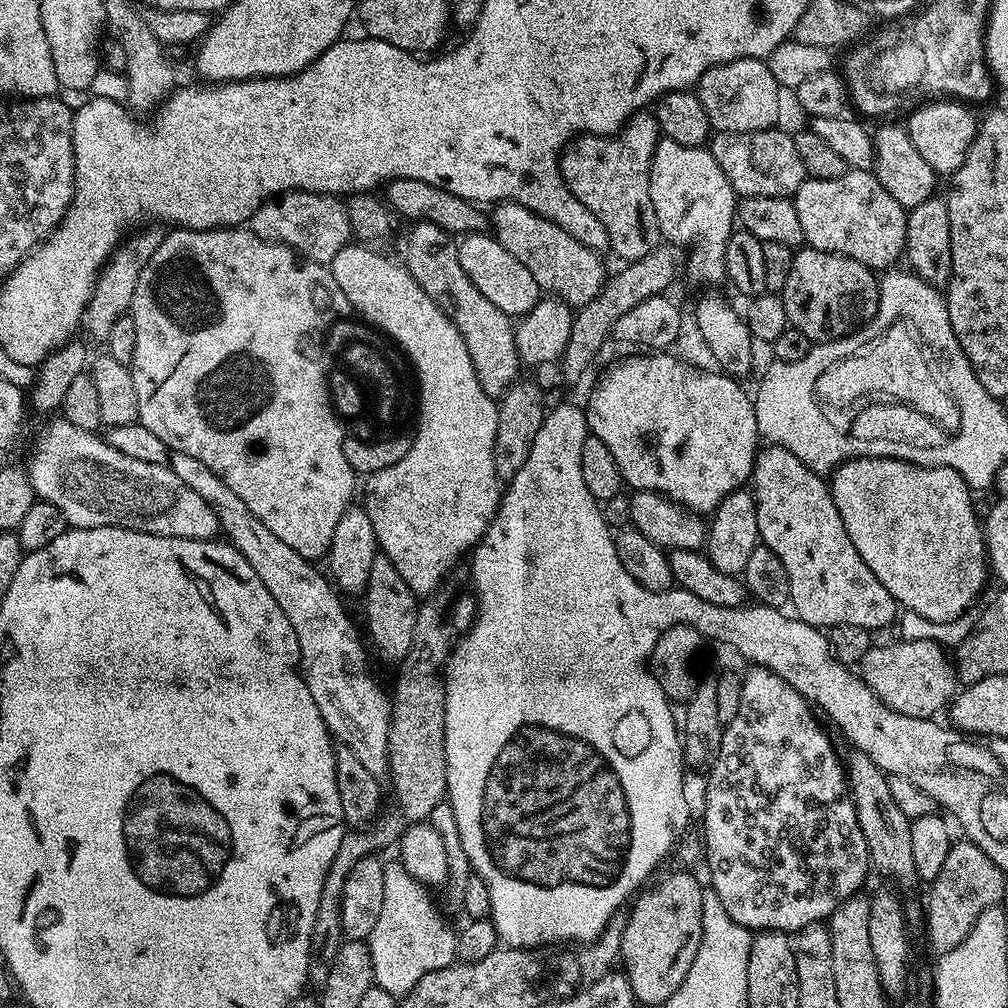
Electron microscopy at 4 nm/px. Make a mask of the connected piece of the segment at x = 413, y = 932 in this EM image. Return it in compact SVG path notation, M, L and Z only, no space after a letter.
M384 864L382 914L378 914L378 922L374 922L374 930L366 943L372 959L375 987L397 998L403 998L410 990L414 990L422 974L447 968L457 959L456 932L440 917L428 892L425 885L404 870L403 864Z

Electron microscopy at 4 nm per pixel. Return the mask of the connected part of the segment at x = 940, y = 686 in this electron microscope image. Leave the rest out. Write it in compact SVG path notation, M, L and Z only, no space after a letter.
M901 639L889 648L873 646L860 660L859 675L883 704L910 718L927 720L949 707L958 691L958 677L949 653L934 641Z

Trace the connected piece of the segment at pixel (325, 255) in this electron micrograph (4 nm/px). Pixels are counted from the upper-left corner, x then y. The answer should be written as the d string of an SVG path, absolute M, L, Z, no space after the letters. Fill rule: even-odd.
M293 190L273 196L261 204L250 221L251 231L264 240L273 240L295 248L297 253L310 260L328 266L338 254L350 243L352 236L347 210L337 197L318 192L302 192Z

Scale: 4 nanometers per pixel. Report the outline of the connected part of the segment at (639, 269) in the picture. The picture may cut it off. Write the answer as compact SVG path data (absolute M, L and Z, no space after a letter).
M658 246L650 254L646 254L646 258L625 263L621 272L616 272L613 276L611 273L605 279L604 287L593 300L575 309L570 326L570 338L566 342L566 350L562 357L566 379L576 380L583 374L584 367L603 350L604 339L613 335L618 318L622 318L626 310L634 310L638 302L669 291L667 288L676 280L676 271L679 268L681 271L682 268L682 258L680 262L679 254L681 255L675 247Z

